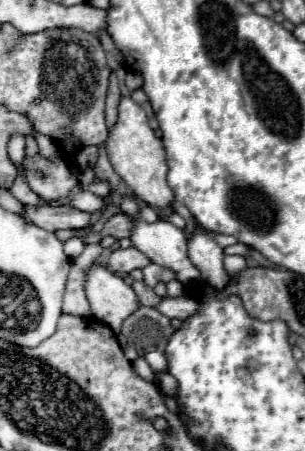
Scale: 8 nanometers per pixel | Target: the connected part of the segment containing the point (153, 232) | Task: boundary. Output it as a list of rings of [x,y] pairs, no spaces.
[[[130,195],[124,197],[124,201],[122,201],[122,211],[124,211],[128,217],[132,217],[132,221],[134,221],[134,231],[132,231],[132,235],[130,235],[130,241],[134,243],[136,249],[140,249],[152,263],[170,269],[180,283],[190,285],[190,283],[200,281],[200,273],[198,273],[198,269],[192,265],[192,261],[190,261],[190,257],[188,257],[188,249],[186,249],[188,241],[186,241],[182,229],[174,227],[174,225],[168,223],[168,221],[156,221],[156,223],[146,223],[146,221],[142,221],[142,217],[140,217],[140,213],[138,213],[138,201],[136,201],[134,197],[130,197]]]

